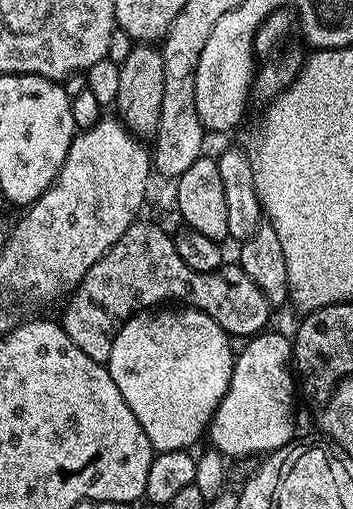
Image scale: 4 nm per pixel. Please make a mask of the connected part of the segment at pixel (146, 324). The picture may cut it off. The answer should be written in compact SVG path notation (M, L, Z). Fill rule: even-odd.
M161 308L154 312L152 309L142 310L141 313L133 315L121 325L121 331L115 336L115 344L111 344L111 356L107 363L107 369L111 380L115 380L115 388L119 388L119 393L123 395L123 400L127 400L127 408L135 412L135 420L143 424L143 432L147 432L147 440L151 440L154 451L162 450L189 450L197 441L202 441L203 435L209 429L209 421L212 420L213 414L219 408L223 396L231 382L233 375L233 359L235 351L231 345L230 335L225 333L211 316L207 316L201 310L192 308Z

